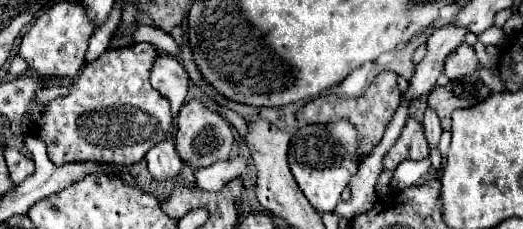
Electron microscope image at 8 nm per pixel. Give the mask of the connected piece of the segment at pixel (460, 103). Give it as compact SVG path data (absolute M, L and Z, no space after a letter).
M472 74L450 80L442 88L434 88L428 94L428 108L432 108L438 114L442 122L442 130L450 130L450 114L456 108L470 108L486 100L488 94L490 94L488 86L476 74Z

